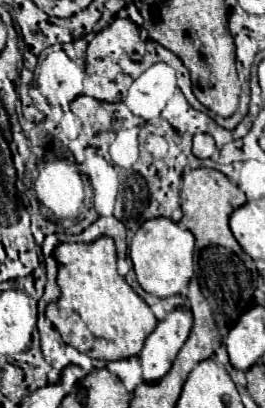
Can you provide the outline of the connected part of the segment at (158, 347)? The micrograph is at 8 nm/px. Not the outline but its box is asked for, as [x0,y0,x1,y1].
[138,309,192,383]

